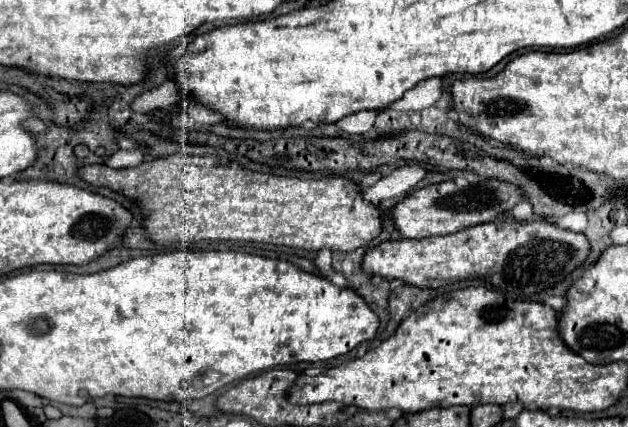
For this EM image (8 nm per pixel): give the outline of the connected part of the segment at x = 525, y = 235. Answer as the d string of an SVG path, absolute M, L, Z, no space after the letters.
M505 218L449 236L381 242L365 254L363 270L367 274L381 274L387 280L399 278L419 288L443 288L451 280L487 276L507 298L543 302L545 298L567 294L569 284L573 284L573 272L585 264L589 252L591 244L581 232L559 228L543 218L529 222Z

